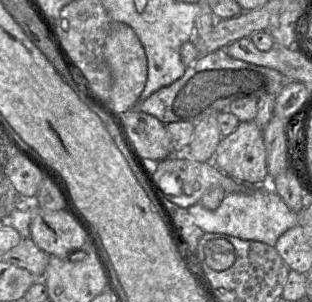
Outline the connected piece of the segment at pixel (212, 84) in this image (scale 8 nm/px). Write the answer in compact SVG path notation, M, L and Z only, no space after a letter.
M219 49L201 54L196 62L187 66L181 78L159 89L145 101L138 101L135 109L154 116L164 124L184 121L196 125L212 113L229 111L229 106L234 100L278 95L288 80L276 70L234 59L224 49Z

